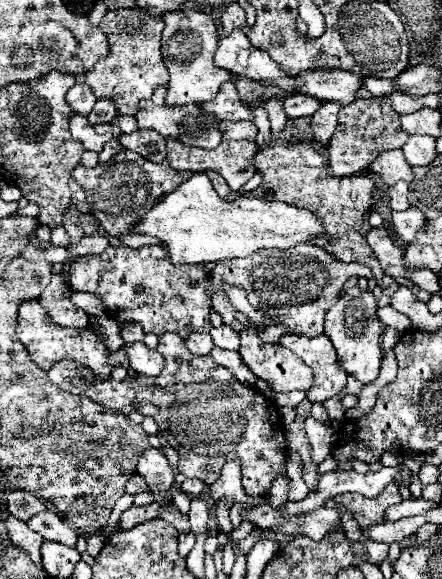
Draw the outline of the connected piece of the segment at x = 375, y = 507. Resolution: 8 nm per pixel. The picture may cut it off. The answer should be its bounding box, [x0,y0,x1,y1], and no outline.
[336,482,402,528]

